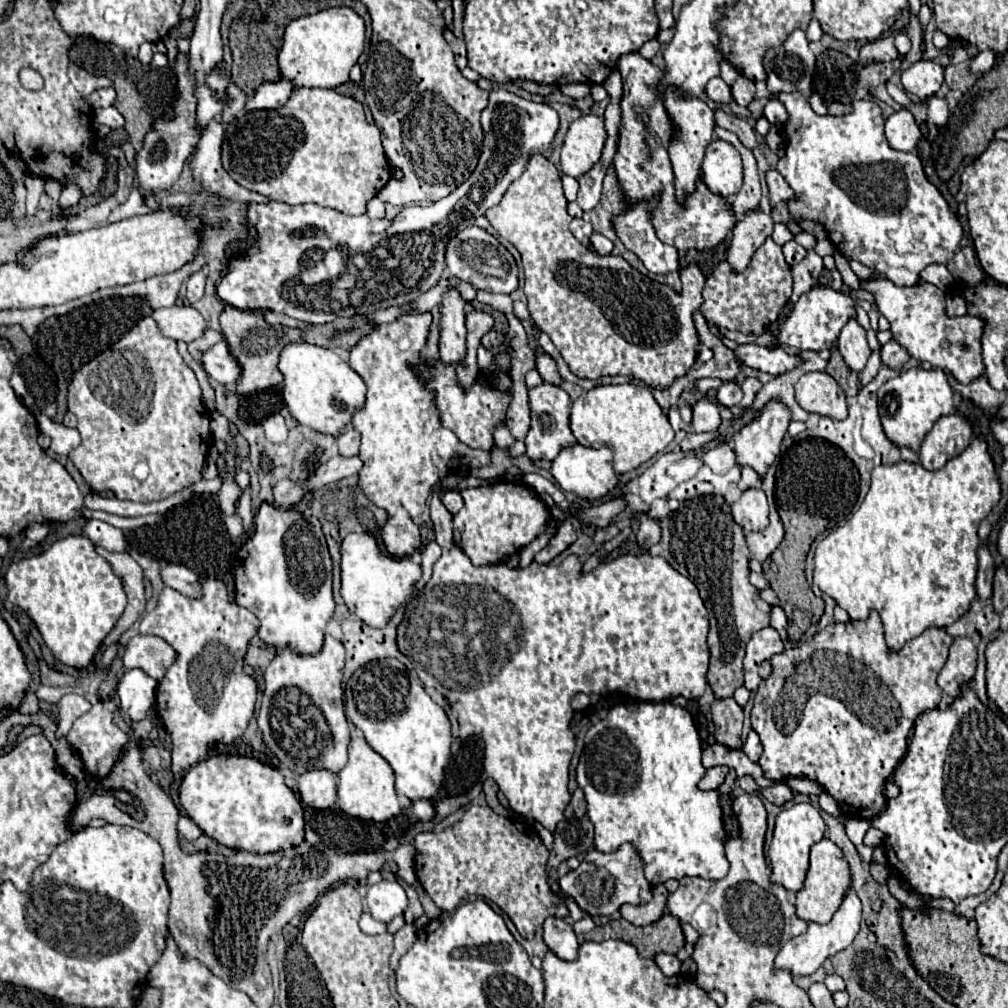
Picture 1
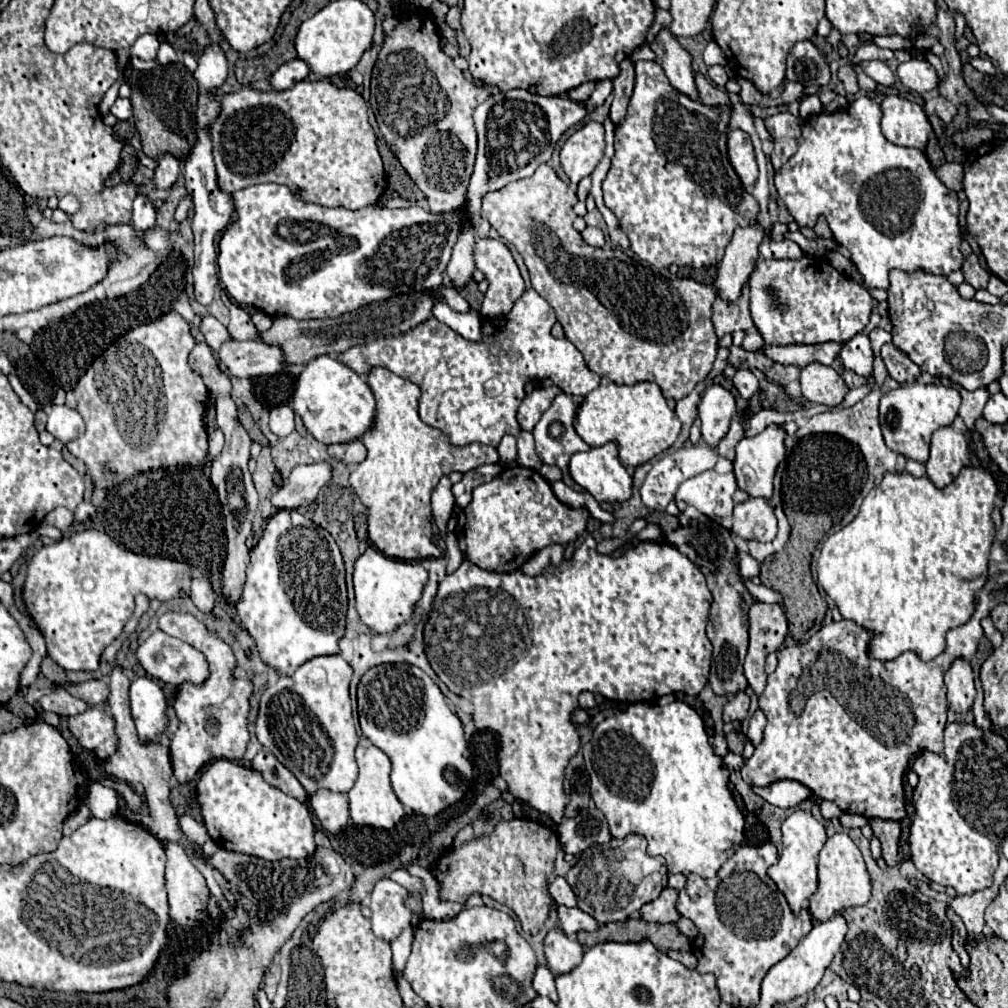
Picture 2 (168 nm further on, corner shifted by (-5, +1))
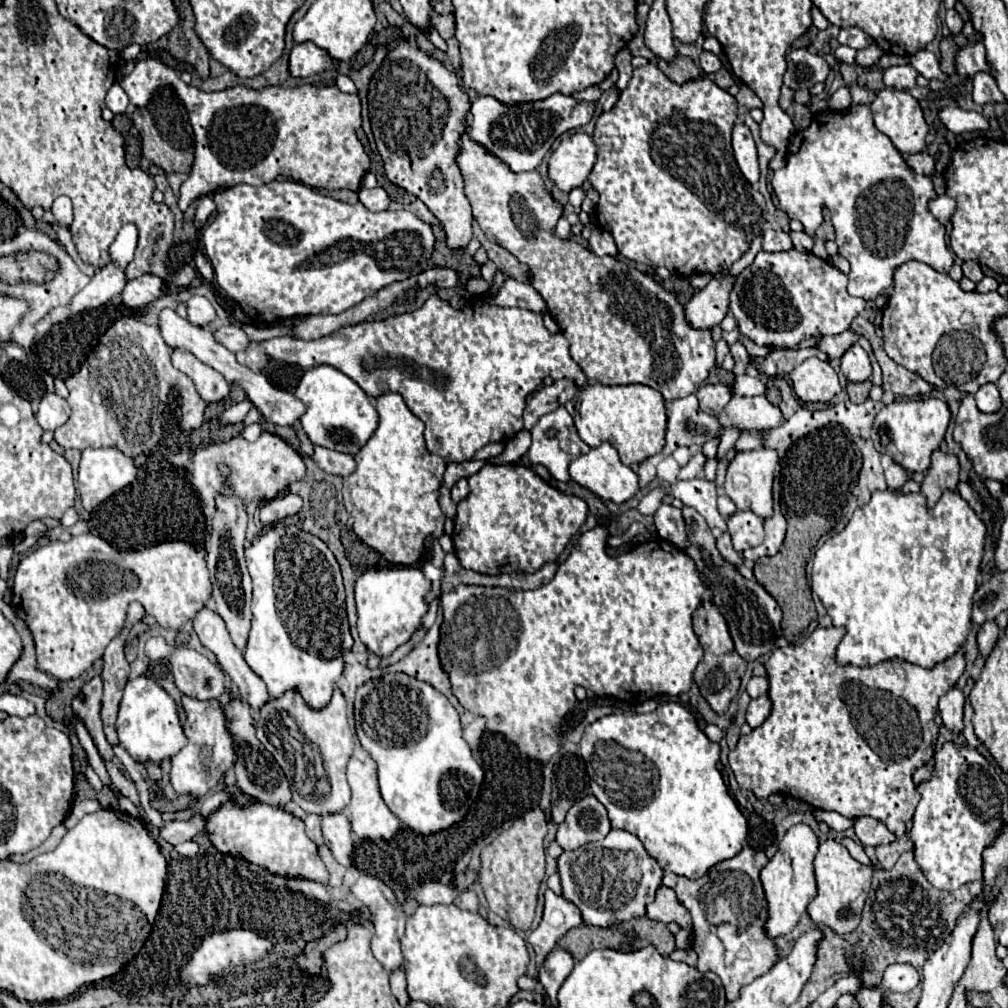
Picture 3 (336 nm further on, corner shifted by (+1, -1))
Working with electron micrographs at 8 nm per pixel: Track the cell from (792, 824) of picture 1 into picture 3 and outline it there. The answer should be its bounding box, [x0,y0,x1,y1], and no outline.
[761,823,819,939]

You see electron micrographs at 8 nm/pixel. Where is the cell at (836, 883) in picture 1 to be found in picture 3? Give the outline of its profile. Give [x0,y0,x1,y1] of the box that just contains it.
[807,839,873,933]

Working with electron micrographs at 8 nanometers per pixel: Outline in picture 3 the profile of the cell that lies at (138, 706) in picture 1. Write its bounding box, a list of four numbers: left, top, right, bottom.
[117,675,187,763]

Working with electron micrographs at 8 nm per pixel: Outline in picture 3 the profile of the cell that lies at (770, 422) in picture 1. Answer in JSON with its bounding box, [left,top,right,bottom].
[725,447,779,519]

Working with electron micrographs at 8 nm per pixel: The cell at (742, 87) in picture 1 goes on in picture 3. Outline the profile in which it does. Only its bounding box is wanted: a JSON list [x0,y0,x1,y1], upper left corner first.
[737,85,763,109]

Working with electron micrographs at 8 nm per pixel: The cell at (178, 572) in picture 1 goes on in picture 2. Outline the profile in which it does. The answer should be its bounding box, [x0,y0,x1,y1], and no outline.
[191,579,215,615]

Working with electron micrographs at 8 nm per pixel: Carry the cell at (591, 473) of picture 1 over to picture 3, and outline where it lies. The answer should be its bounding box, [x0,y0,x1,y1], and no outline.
[569,443,639,503]

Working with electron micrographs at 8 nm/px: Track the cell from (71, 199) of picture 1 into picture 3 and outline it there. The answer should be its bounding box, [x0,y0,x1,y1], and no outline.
[51,197,73,227]

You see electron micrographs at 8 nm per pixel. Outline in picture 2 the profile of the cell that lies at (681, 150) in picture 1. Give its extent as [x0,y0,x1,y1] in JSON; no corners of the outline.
[651,29,699,99]

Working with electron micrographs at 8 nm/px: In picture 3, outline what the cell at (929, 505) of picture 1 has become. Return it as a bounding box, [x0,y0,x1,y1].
[811,489,987,667]

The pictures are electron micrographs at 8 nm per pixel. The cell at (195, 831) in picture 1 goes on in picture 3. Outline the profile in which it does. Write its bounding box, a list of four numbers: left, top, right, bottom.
[161,815,203,845]

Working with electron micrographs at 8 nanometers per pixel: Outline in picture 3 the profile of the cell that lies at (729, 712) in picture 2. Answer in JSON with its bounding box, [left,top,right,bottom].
[693,601,747,715]

